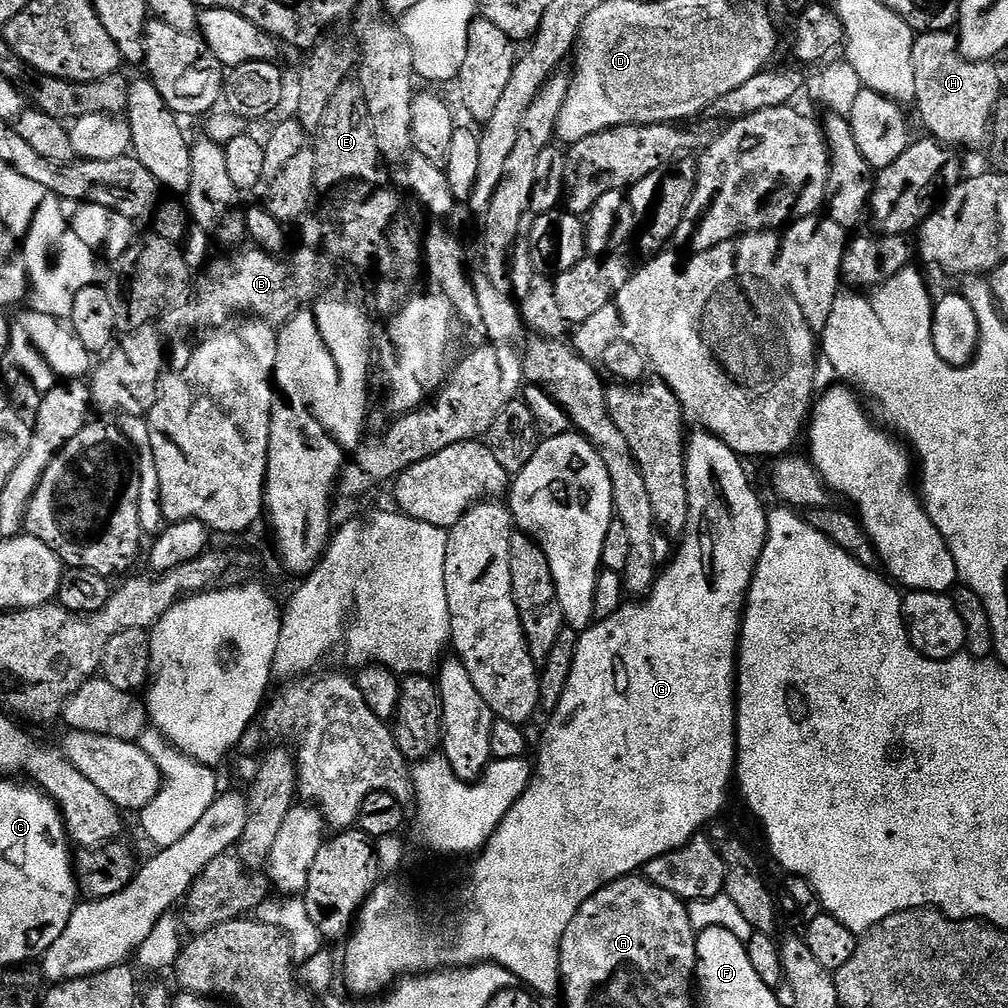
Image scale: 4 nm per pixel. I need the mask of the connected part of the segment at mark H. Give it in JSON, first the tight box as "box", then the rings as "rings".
{"box":[913,31,1002,150],"rings":[[[951,31],[922,32],[913,42],[916,101],[914,109],[929,137],[953,150],[976,148],[987,141],[996,103],[1002,98],[1000,72],[987,60],[967,60]]]}

